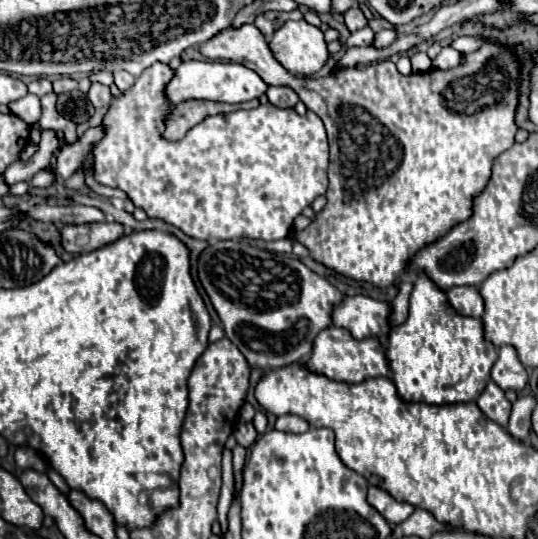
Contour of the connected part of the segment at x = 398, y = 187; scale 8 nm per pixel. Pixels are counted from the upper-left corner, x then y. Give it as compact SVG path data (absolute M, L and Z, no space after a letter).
M245 24L237 30L227 28L221 36L213 36L209 44L201 44L199 50L209 60L231 60L253 68L269 86L293 88L301 102L323 120L331 146L327 206L299 232L297 240L327 268L383 288L405 272L409 258L417 250L437 242L453 226L471 218L473 200L489 184L493 160L515 144L521 62L517 52L507 44L489 42L487 38L481 40L483 46L465 54L459 66L409 76L399 74L391 60L363 68L341 68L325 78L293 76L273 56L265 36L253 24Z

